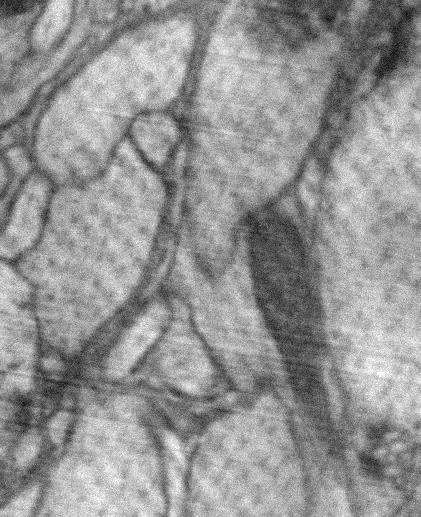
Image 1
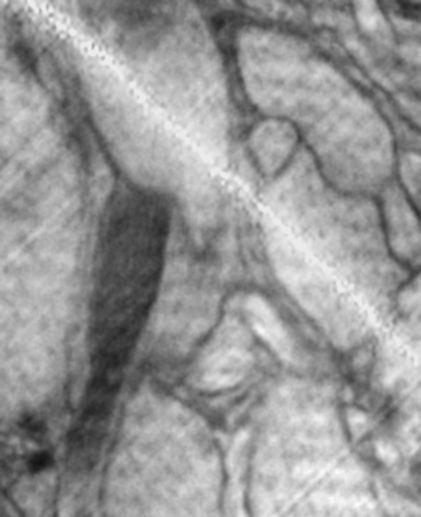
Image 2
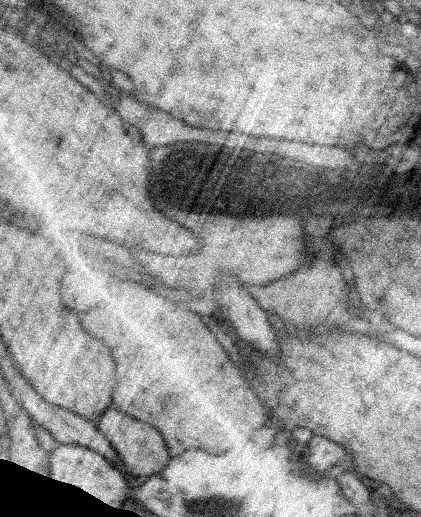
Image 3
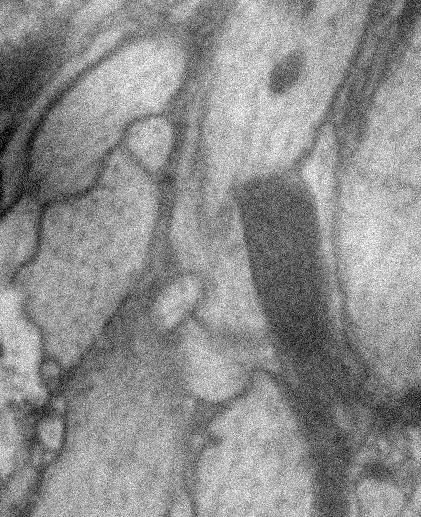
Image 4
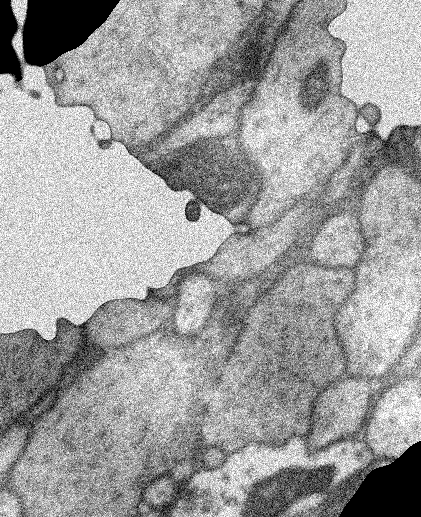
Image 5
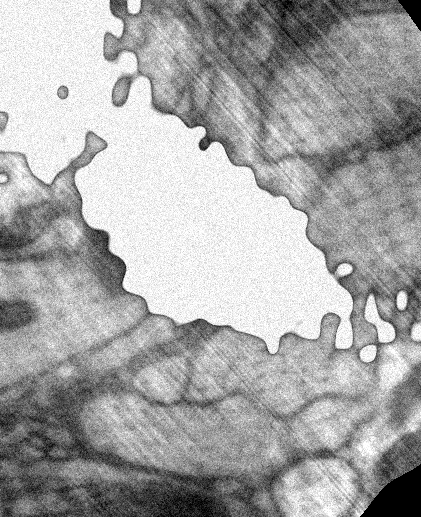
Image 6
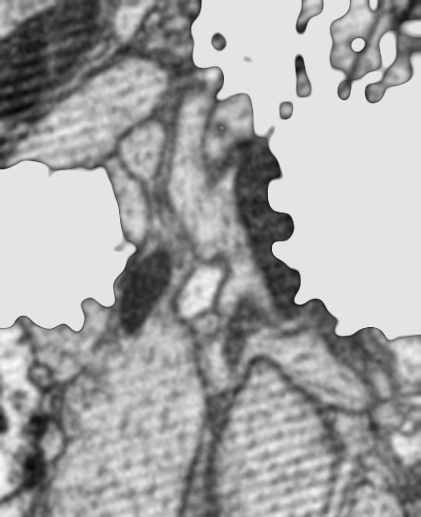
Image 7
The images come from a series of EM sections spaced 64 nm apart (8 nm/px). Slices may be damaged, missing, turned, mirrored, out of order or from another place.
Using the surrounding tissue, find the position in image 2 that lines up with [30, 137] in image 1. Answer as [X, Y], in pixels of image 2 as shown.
[397, 143]

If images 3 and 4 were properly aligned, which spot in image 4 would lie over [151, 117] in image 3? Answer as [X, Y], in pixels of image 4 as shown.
[325, 169]

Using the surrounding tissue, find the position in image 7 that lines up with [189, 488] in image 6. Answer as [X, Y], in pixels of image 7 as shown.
[42, 101]

